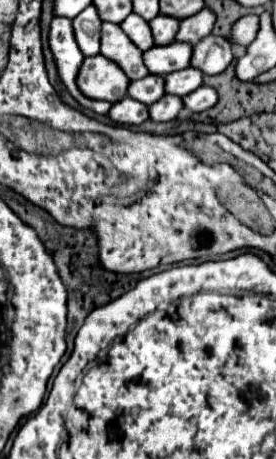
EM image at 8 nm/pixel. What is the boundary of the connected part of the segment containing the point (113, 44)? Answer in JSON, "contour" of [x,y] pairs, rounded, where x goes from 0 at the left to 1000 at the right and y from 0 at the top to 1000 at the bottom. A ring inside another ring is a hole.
{"contour":[[[373,50],[366,115],[395,129],[417,129],[417,137],[446,146],[475,176],[540,163],[540,150],[518,137],[518,111],[489,102],[489,94],[453,76],[431,50]]]}

